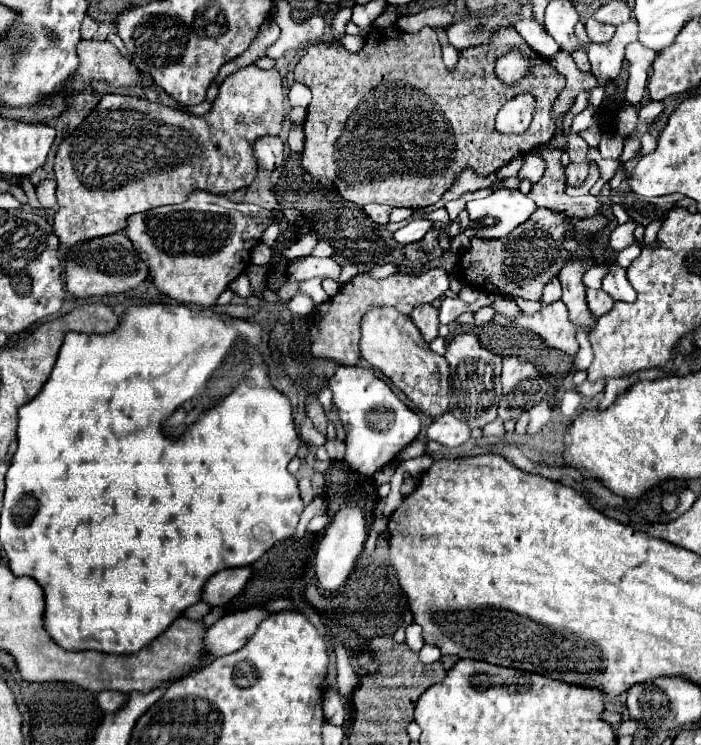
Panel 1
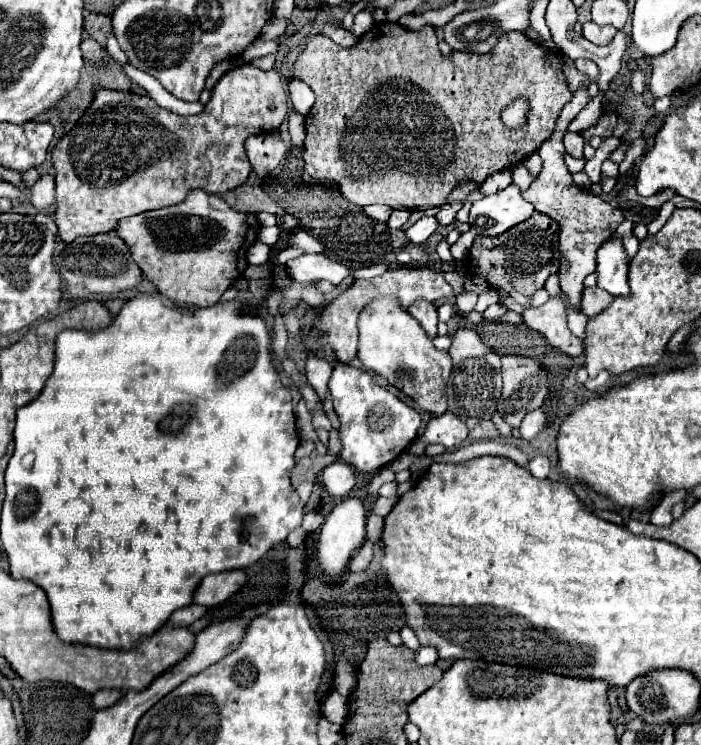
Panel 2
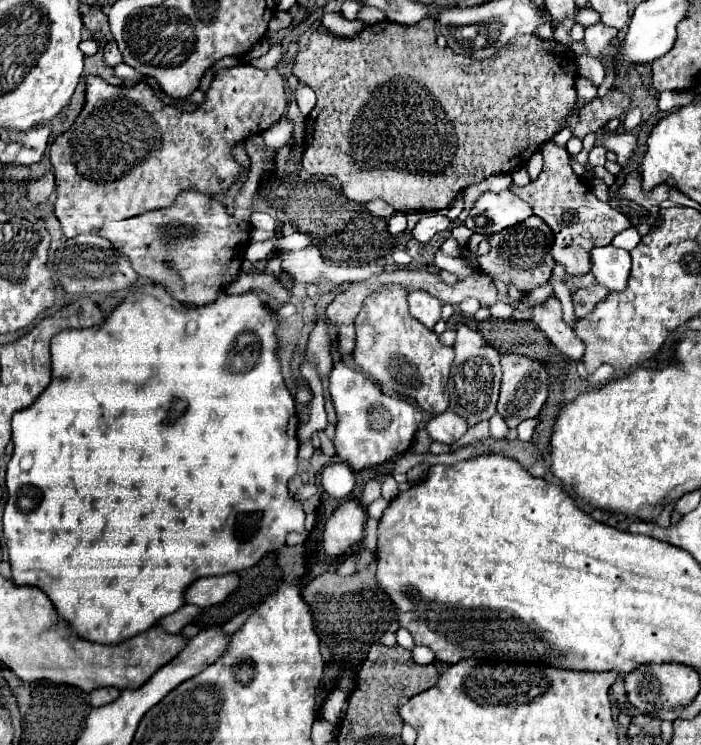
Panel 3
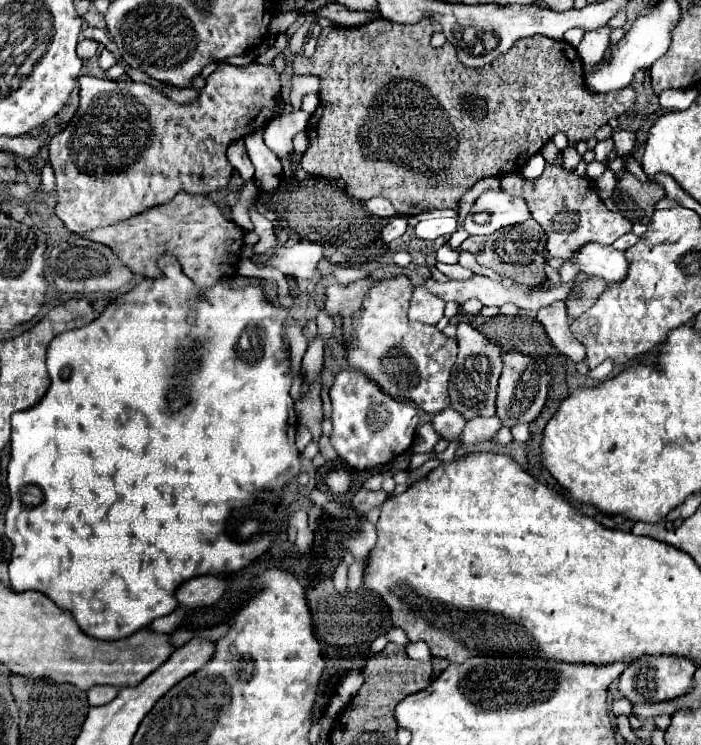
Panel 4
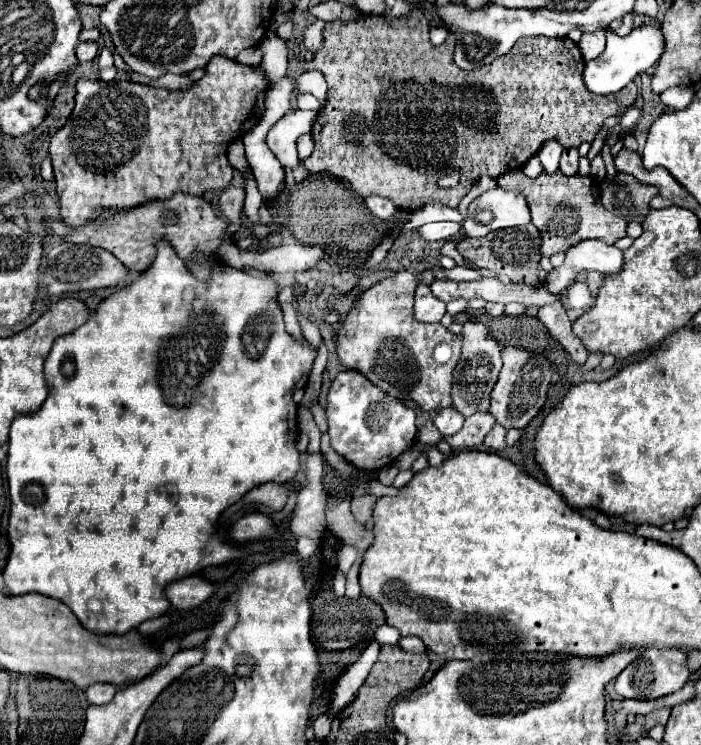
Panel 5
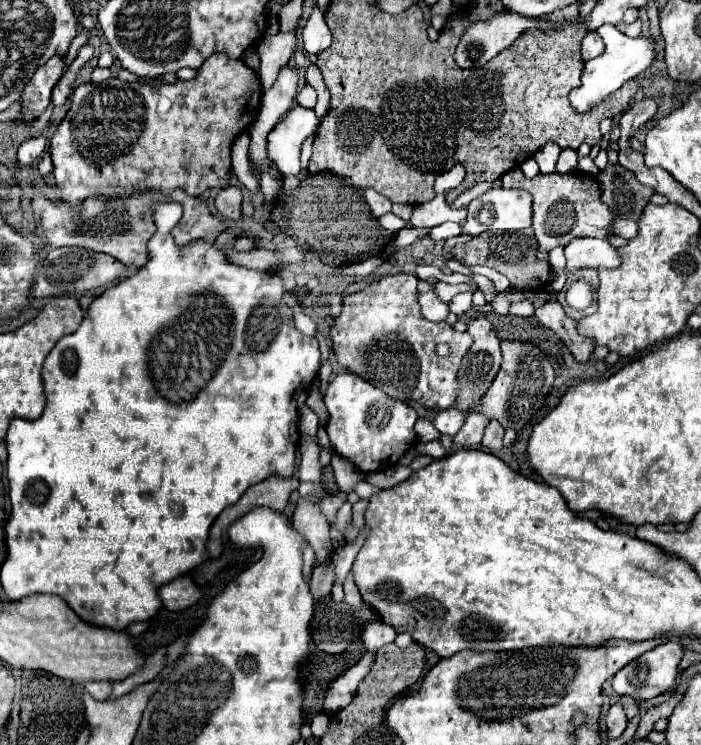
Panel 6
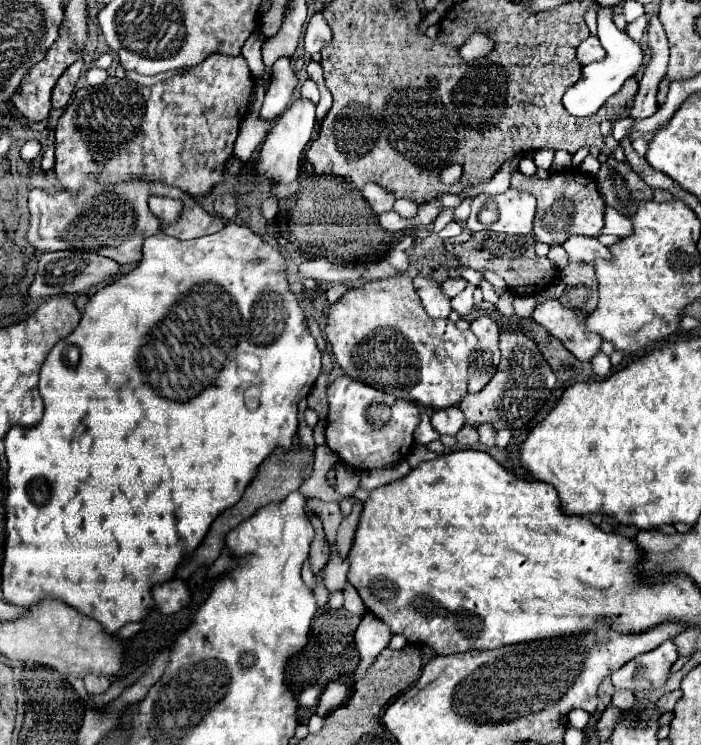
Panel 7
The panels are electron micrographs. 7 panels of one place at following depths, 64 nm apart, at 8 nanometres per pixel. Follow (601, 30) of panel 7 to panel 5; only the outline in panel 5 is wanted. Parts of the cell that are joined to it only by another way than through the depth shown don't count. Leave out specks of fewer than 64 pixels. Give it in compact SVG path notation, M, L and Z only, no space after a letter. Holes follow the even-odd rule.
M656 22L646 24L646 26L638 26L628 36L618 36L610 28L604 28L604 32L606 32L604 54L600 54L596 60L590 60L584 68L586 88L590 94L598 94L598 96L606 96L606 94L614 94L614 92L622 90L638 74L652 68L664 52L664 36L662 36L662 30L658 28Z

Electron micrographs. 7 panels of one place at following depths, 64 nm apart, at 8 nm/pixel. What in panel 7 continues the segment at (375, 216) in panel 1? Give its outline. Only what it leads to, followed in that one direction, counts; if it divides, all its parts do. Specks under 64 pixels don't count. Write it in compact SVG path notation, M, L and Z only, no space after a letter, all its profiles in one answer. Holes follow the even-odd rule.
M368 182L362 186L362 196L368 200L368 204L372 206L372 210L376 214L390 212L394 208L394 202L396 202L396 196L392 196L392 192L388 192L386 188L380 188L374 182Z

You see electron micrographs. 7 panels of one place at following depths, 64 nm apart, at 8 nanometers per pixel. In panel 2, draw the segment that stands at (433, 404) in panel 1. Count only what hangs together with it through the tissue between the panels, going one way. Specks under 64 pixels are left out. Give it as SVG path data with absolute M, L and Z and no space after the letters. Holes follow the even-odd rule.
M394 296L376 298L366 304L358 318L358 330L358 360L366 370L382 376L388 384L410 396L420 410L434 416L446 412L446 382L452 372L452 358L448 352L436 350L432 338L408 312L404 312L404 308L400 308Z

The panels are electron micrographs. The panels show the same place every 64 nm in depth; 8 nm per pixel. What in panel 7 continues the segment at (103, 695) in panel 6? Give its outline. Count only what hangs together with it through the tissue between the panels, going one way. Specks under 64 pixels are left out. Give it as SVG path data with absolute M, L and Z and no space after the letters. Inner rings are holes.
M88 672L84 676L84 684L86 684L86 690L88 694L102 694L108 690L110 686L110 680L106 676L100 676L100 674L94 674L94 672Z

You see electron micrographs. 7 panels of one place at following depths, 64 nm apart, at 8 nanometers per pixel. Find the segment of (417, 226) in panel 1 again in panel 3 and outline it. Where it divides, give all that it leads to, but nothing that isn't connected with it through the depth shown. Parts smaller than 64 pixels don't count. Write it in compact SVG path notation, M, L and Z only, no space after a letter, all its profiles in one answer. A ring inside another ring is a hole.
M432 214L432 216L424 216L416 228L412 230L414 238L420 240L420 242L428 242L434 234L438 232L448 232L452 230L452 220L444 214Z

